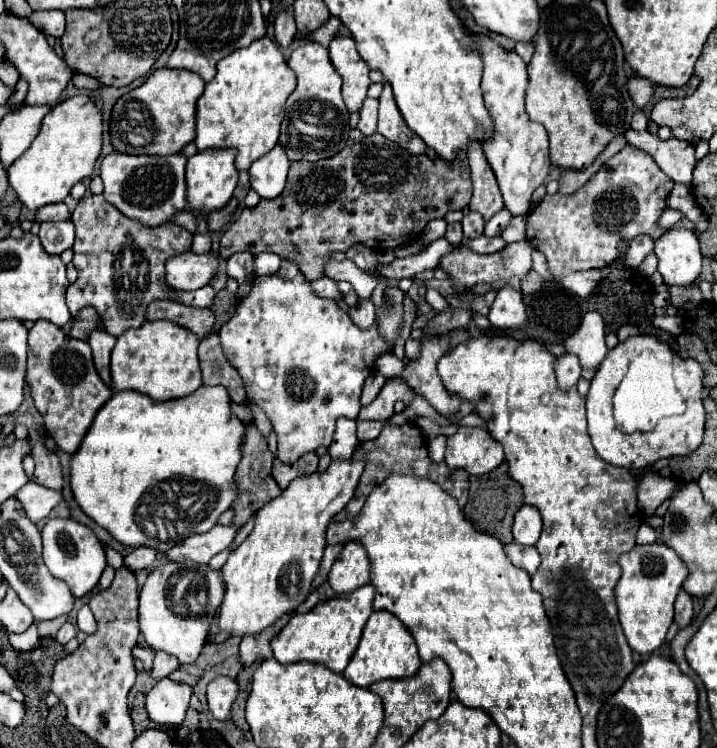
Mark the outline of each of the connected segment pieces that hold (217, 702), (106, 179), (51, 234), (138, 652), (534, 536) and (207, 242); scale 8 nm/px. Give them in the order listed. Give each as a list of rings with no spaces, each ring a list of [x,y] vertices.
[[[229,676],[215,678],[207,688],[207,704],[217,720],[225,720],[229,716],[235,698],[237,698],[237,682]]]
[[[111,152],[101,160],[101,178],[105,184],[103,196],[127,218],[137,220],[145,228],[157,228],[161,224],[171,222],[173,216],[181,210],[191,212],[187,202],[185,164],[187,164],[187,156],[183,154],[131,156],[131,154]]]
[[[71,220],[41,224],[39,240],[41,240],[45,252],[49,252],[49,254],[61,254],[61,252],[69,250],[73,246],[73,238],[75,238],[75,230],[73,230]]]
[[[135,646],[133,648],[133,656],[137,660],[141,660],[144,664],[144,669],[149,670],[151,664],[153,664],[153,658],[155,658],[155,652],[151,648],[143,648],[143,646]]]
[[[521,506],[513,522],[513,538],[517,544],[531,546],[539,540],[541,534],[541,516],[533,506]]]
[[[195,234],[191,252],[203,254],[203,252],[209,252],[209,250],[211,250],[211,236],[207,236],[207,234]]]

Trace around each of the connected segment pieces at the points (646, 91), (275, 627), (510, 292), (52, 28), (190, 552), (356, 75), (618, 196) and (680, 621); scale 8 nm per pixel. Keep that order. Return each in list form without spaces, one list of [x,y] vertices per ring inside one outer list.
[[[639,76],[633,78],[633,80],[629,80],[629,96],[633,98],[635,106],[641,108],[651,100],[653,84],[649,80],[645,80],[645,78],[639,78]]]
[[[287,614],[287,616],[283,616],[283,618],[279,618],[277,622],[273,622],[271,624],[271,628],[265,628],[261,634],[251,634],[251,636],[245,636],[243,640],[241,640],[241,652],[239,652],[239,656],[241,656],[241,662],[243,662],[243,666],[249,666],[249,664],[253,664],[255,660],[265,660],[265,658],[271,658],[271,646],[269,646],[269,642],[273,640],[273,636],[285,626],[285,622],[291,618],[291,614]]]
[[[505,284],[497,292],[497,298],[491,304],[491,312],[487,318],[497,328],[519,328],[527,320],[523,294],[517,288]]]
[[[37,10],[29,20],[43,32],[53,38],[61,38],[65,32],[65,14],[61,10]]]
[[[229,524],[229,526],[213,526],[205,534],[185,538],[181,544],[167,550],[165,556],[171,562],[191,560],[191,562],[207,564],[215,554],[219,554],[221,550],[225,550],[225,548],[229,548],[233,544],[235,534],[237,534],[237,528],[233,524]]]
[[[335,36],[329,44],[329,54],[335,70],[343,78],[343,100],[349,112],[359,112],[369,80],[369,66],[363,62],[355,48],[355,40],[349,36]]]
[[[627,144],[575,194],[545,196],[539,206],[529,212],[527,240],[547,256],[549,270],[555,276],[563,276],[577,270],[605,268],[617,262],[619,242],[633,240],[647,234],[657,240],[665,230],[659,228],[659,218],[667,210],[667,196],[675,182],[665,176],[653,158]]]
[[[685,590],[679,592],[677,600],[675,600],[675,624],[679,628],[685,628],[693,618],[693,602],[691,596],[687,596]]]

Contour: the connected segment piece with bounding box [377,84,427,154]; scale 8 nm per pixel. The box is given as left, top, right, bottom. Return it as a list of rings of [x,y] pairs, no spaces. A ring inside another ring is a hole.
[[[389,84],[383,86],[383,92],[379,96],[379,120],[377,120],[377,132],[381,136],[385,136],[387,140],[399,144],[403,150],[411,152],[411,154],[425,154],[425,144],[423,140],[409,130],[409,126],[405,124],[401,112],[397,110],[397,104],[393,100],[391,88]]]

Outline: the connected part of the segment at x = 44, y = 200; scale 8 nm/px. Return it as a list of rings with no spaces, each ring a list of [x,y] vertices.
[[[71,96],[49,110],[43,126],[21,158],[7,170],[17,198],[31,210],[63,202],[71,188],[93,174],[103,146],[103,112],[89,96]]]

